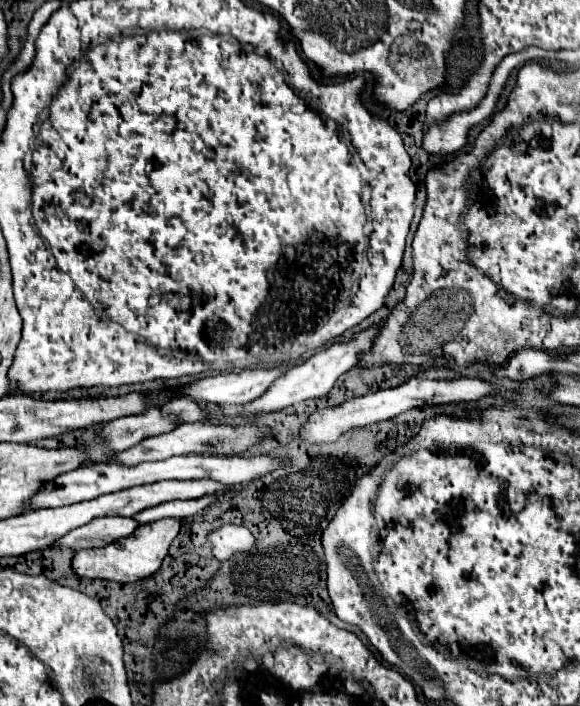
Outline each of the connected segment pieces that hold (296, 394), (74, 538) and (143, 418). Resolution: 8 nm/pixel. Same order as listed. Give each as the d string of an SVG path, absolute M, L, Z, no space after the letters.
M379 320L375 324L371 324L369 328L361 330L361 332L355 332L353 338L349 342L335 342L333 346L325 348L325 350L319 350L315 352L313 356L309 356L303 364L291 368L281 380L277 380L277 384L273 384L273 388L269 388L269 392L265 392L265 396L261 396L261 400L255 400L247 406L223 406L223 416L235 416L235 414L241 414L241 412L249 412L249 414L257 414L257 412L273 412L273 410L281 410L285 406L291 406L291 404L297 404L301 400L307 400L307 398L319 398L319 396L325 396L335 380L349 372L353 366L357 366L359 358L371 350L377 334L381 332L381 328L385 326L385 320Z
M97 518L73 532L67 532L57 540L57 546L71 546L75 550L107 546L119 538L131 536L139 526L141 524L135 518Z
M157 408L145 410L135 416L117 418L113 422L107 422L107 426L103 428L105 446L109 446L113 450L127 450L149 436L157 436L157 434L175 430L179 424L181 422L175 416L165 416Z

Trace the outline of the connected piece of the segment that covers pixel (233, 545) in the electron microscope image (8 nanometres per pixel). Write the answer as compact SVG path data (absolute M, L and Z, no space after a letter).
M227 524L209 534L213 546L213 556L219 560L229 560L233 554L249 552L255 548L255 538L245 526Z

